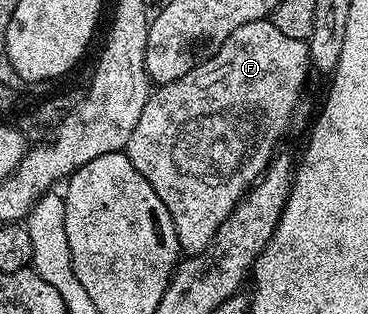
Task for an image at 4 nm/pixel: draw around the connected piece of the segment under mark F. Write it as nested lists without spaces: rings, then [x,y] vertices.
[[[268,18],[256,19],[247,25],[239,25],[239,29],[235,29],[235,33],[231,33],[231,37],[227,37],[227,41],[223,41],[212,54],[210,59],[205,59],[202,63],[200,60],[187,74],[179,77],[179,81],[162,83],[152,92],[139,116],[139,121],[135,124],[135,129],[131,132],[130,140],[127,141],[124,148],[131,165],[135,165],[135,169],[139,169],[139,173],[143,173],[147,185],[151,185],[151,189],[155,189],[155,193],[159,193],[159,201],[163,201],[163,205],[167,205],[167,213],[171,213],[171,221],[175,225],[178,248],[185,255],[203,253],[207,249],[207,245],[211,245],[219,225],[223,225],[223,221],[227,221],[227,217],[235,209],[237,202],[269,168],[269,162],[273,160],[275,152],[278,150],[276,147],[280,145],[281,138],[288,133],[289,126],[292,125],[293,118],[296,117],[297,110],[301,107],[301,98],[305,95],[305,82],[309,79],[309,71],[311,72],[308,42],[295,37],[286,37],[284,33],[279,33],[279,29],[275,29],[275,25],[270,23]]]

